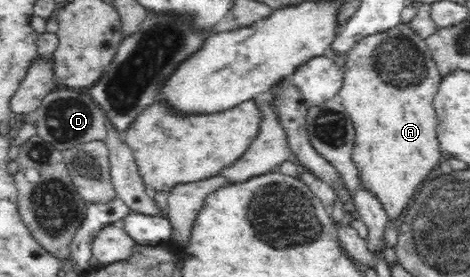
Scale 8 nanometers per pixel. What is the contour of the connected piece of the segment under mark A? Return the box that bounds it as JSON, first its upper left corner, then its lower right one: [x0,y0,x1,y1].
[335,22,445,224]

